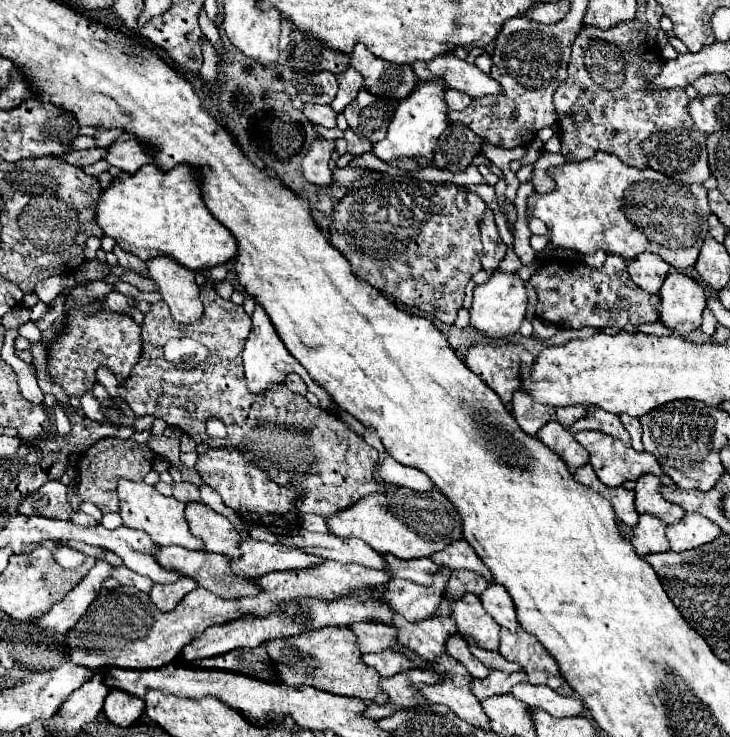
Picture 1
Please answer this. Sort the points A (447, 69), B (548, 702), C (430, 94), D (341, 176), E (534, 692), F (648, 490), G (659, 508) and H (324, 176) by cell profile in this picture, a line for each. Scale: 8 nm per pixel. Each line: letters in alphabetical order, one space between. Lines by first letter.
A
B E
C
D
F G
H

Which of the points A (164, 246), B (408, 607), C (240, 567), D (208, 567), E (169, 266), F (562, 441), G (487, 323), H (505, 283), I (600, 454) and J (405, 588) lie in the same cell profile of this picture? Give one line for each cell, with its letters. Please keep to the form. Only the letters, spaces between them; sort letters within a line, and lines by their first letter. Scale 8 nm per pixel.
A
B J
C
D
E
F
G H
I

